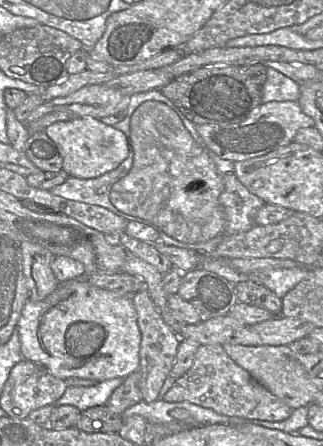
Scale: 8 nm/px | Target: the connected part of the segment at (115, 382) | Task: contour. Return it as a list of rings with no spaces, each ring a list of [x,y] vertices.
[[[113,378],[93,386],[68,386],[56,405],[72,405],[81,412],[94,406],[107,405],[113,391],[123,383],[124,378]]]

